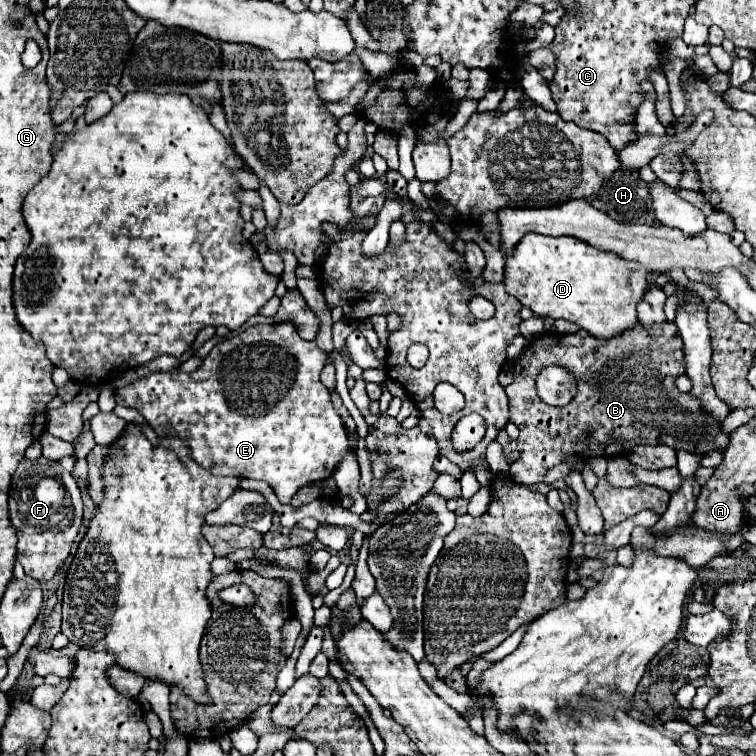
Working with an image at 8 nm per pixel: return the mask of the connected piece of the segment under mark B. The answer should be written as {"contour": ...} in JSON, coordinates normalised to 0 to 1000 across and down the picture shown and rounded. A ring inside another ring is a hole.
{"contour":[[[843,427],[832,438],[824,438],[821,443],[813,443],[808,448],[782,446],[771,435],[758,443],[710,446],[681,478],[681,504],[668,515],[673,525],[676,560],[681,560],[689,570],[684,581],[684,594],[689,604],[673,620],[676,634],[694,642],[716,639],[721,626],[729,618],[745,612],[753,602],[766,602],[771,607],[782,607],[790,602],[813,604],[829,602],[829,597],[835,597],[840,589],[882,589],[893,597],[906,594],[911,599],[927,602],[940,597],[959,597],[959,589],[964,589],[964,573],[954,567],[951,557],[943,557],[943,552],[933,549],[933,541],[927,541],[927,530],[922,530],[922,525],[911,525],[911,520],[901,520],[896,515],[893,501],[898,496],[906,496],[906,472],[893,427],[864,430],[864,435],[853,435],[853,430]],[[724,483],[745,483],[763,501],[766,520],[747,538],[721,536],[710,525],[708,501],[710,493]]]}

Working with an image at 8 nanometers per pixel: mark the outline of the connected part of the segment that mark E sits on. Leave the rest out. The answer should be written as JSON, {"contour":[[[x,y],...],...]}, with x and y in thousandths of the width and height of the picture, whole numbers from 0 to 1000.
{"contour":[[[374,425],[374,427],[358,427],[358,430],[335,430],[327,433],[321,440],[316,440],[308,448],[298,448],[292,454],[287,454],[279,467],[269,475],[266,485],[258,488],[255,493],[242,493],[242,491],[224,491],[224,493],[197,493],[165,512],[160,512],[155,517],[155,533],[165,536],[165,538],[176,538],[181,541],[194,560],[205,567],[208,575],[218,578],[218,575],[234,575],[247,591],[250,591],[250,604],[255,604],[255,610],[261,610],[263,615],[269,615],[269,620],[276,620],[282,628],[308,628],[308,631],[321,631],[321,634],[345,634],[351,639],[356,639],[366,655],[366,660],[372,665],[385,665],[388,655],[411,639],[422,639],[433,631],[440,628],[443,618],[448,615],[448,610],[456,604],[459,594],[462,594],[462,581],[459,581],[459,570],[456,562],[448,552],[448,546],[440,541],[438,533],[438,522],[435,517],[427,512],[427,507],[422,504],[422,493],[430,485],[430,475],[433,467],[427,467],[417,451],[403,451],[396,446],[390,430],[385,425]]]}

